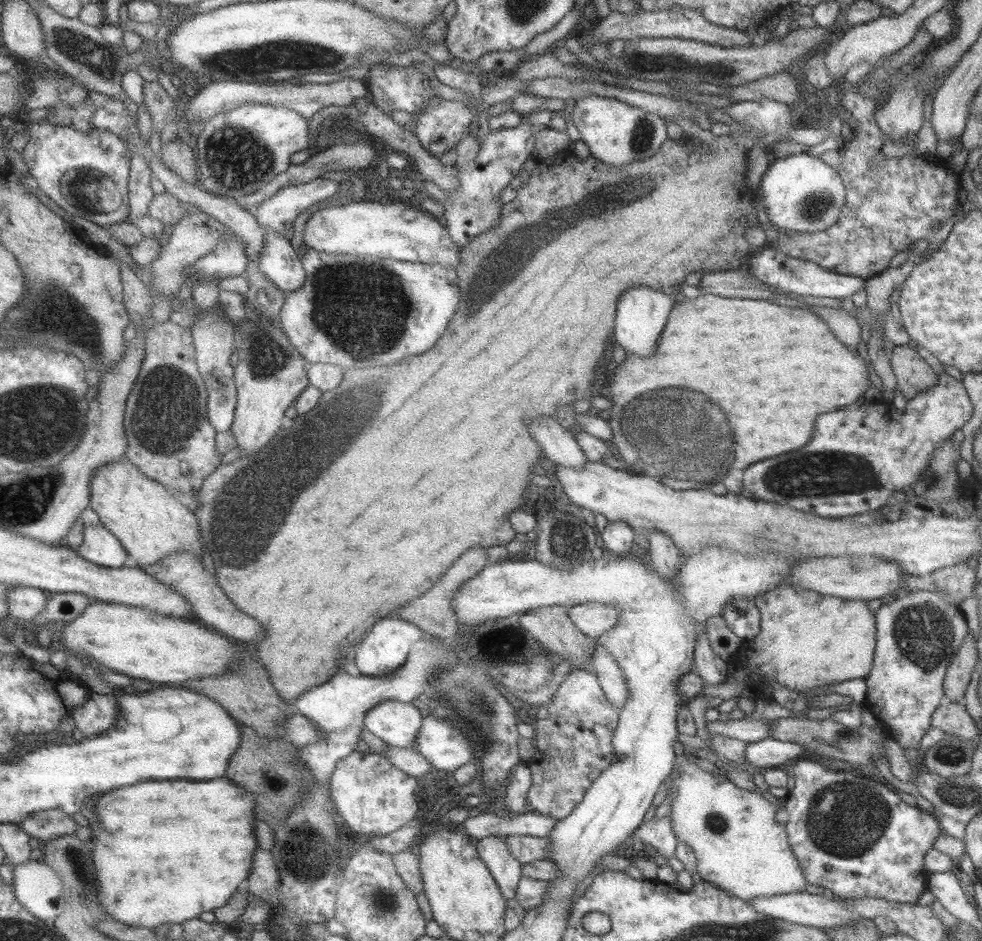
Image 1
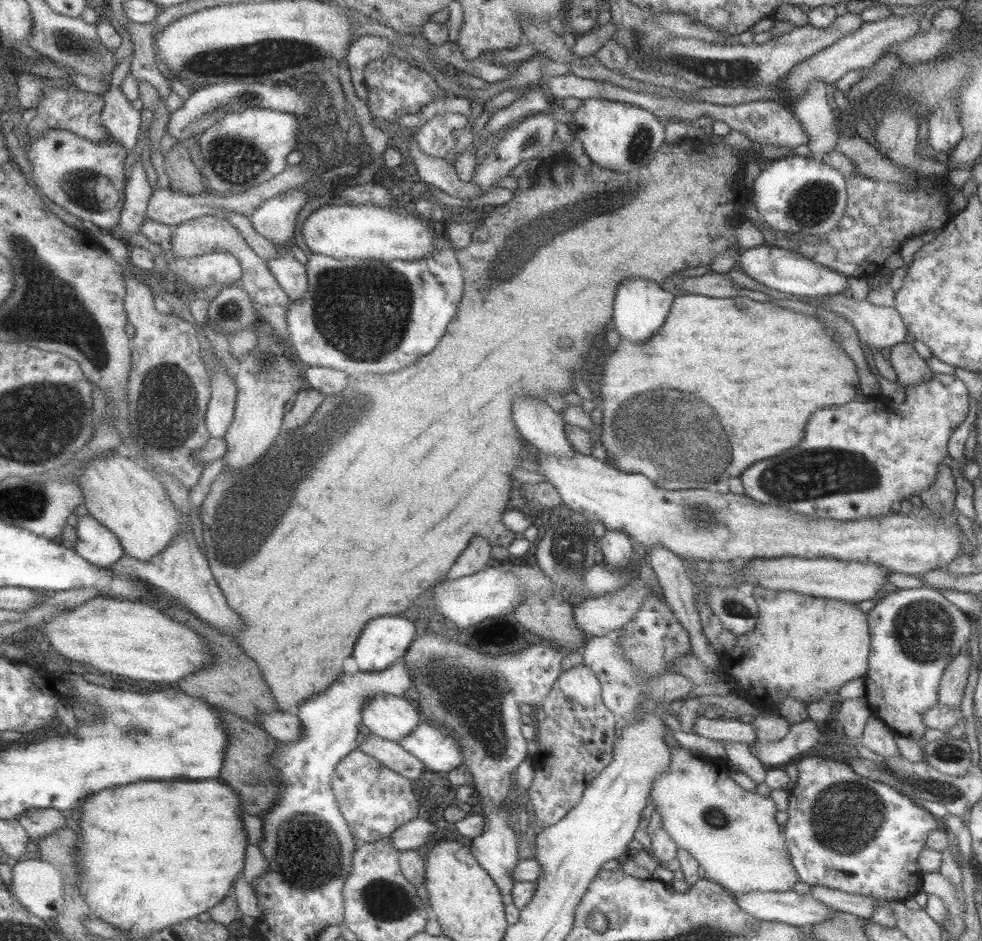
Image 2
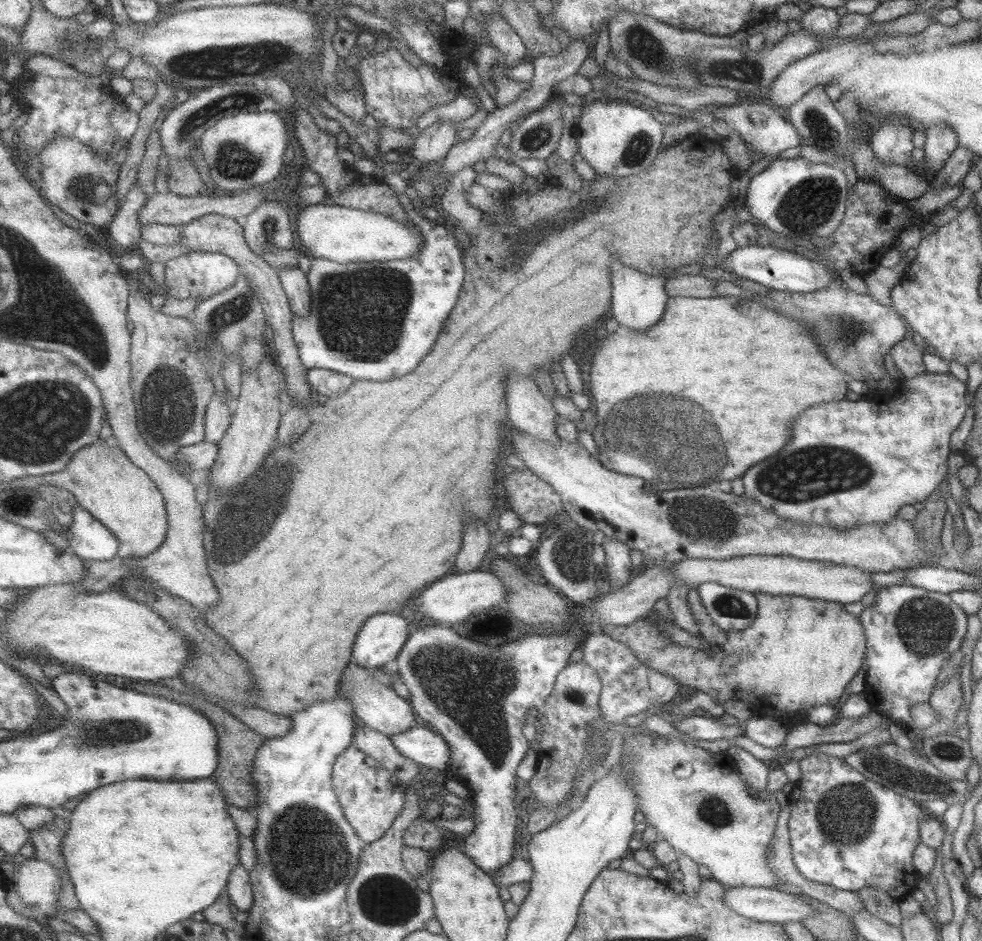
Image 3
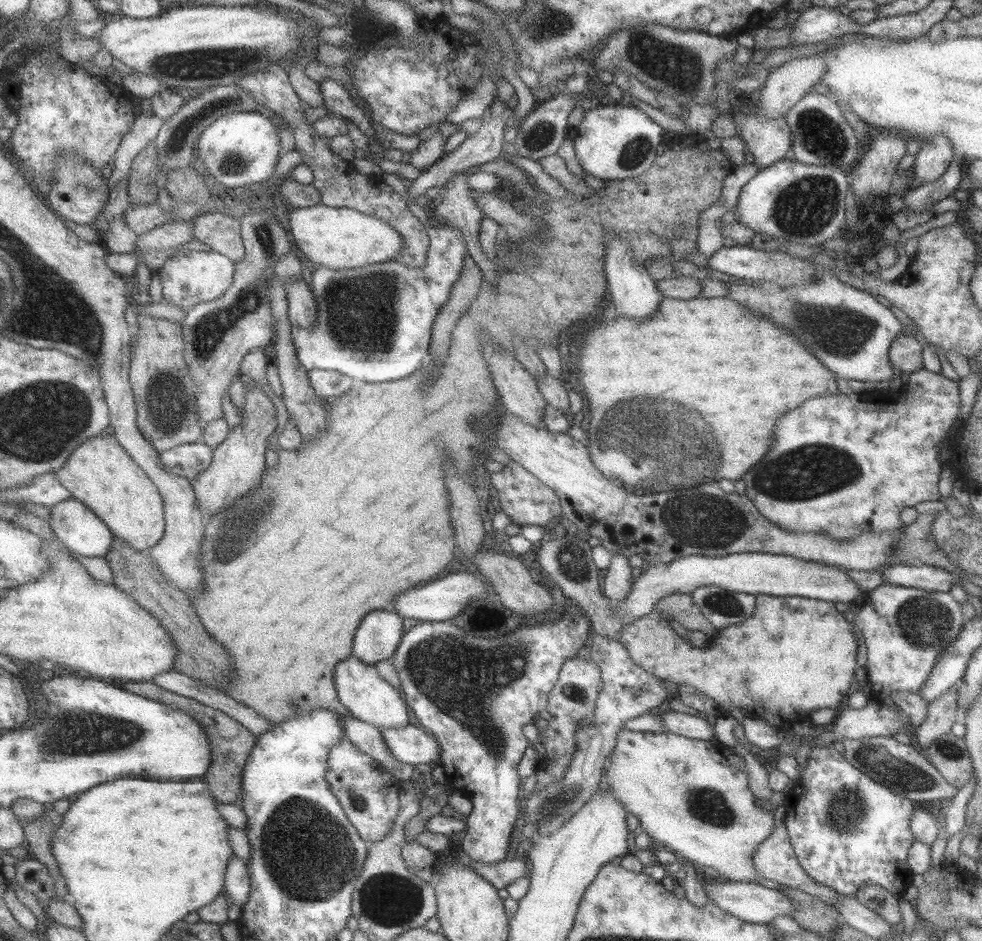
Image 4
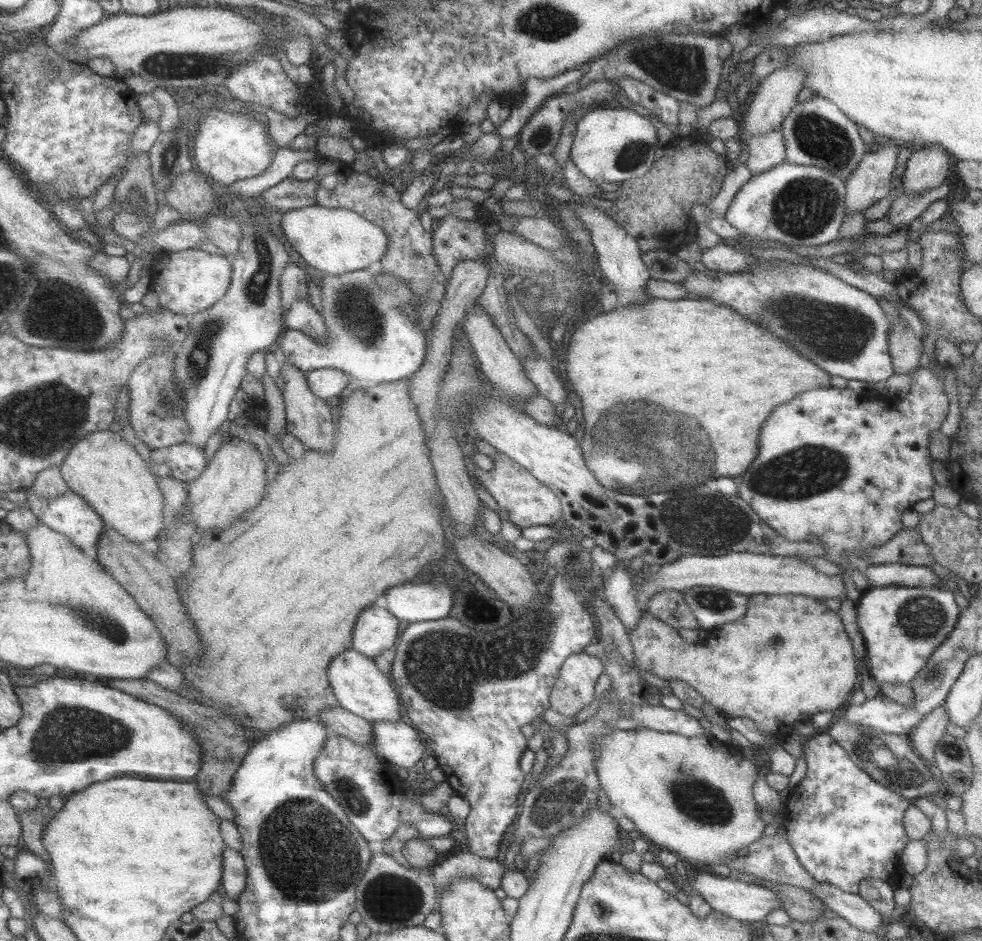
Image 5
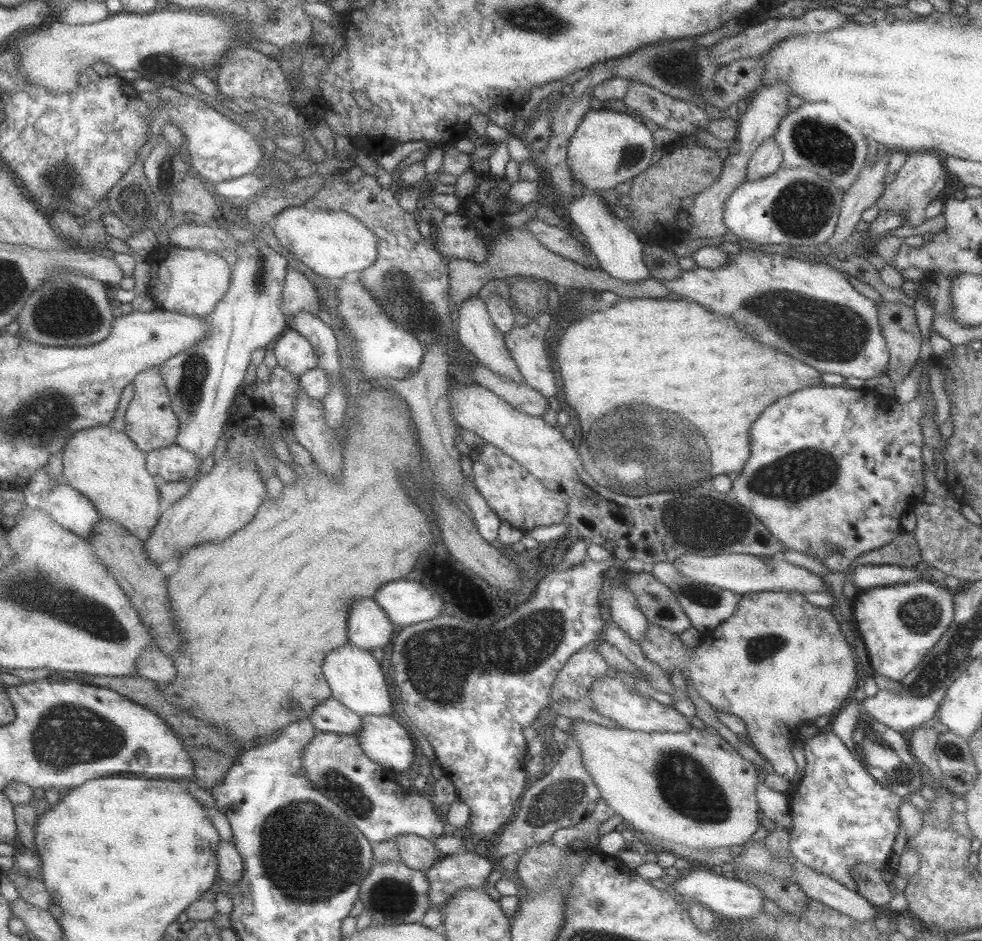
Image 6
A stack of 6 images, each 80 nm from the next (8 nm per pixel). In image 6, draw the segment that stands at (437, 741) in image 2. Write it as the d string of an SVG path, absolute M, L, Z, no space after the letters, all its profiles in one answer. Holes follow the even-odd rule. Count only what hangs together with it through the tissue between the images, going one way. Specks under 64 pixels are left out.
M369 715L362 719L358 739L364 753L385 769L409 770L414 761L413 740L405 724L403 727L403 722L391 715Z

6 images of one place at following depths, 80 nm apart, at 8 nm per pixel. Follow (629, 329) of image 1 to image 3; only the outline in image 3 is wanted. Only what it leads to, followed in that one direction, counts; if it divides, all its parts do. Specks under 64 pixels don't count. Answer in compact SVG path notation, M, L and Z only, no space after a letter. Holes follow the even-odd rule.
M615 259L612 264L612 311L611 316L618 324L633 330L645 330L653 326L664 313L666 300L669 298L664 291L666 279L663 276L649 276L636 268L625 266Z

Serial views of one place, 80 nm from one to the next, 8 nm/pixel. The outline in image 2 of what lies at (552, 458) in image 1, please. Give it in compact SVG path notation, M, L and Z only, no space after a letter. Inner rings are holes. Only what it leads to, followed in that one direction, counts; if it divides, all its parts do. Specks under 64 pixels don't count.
M519 395L512 406L513 421L529 444L550 455L570 457L575 450L564 433L561 415L547 400Z

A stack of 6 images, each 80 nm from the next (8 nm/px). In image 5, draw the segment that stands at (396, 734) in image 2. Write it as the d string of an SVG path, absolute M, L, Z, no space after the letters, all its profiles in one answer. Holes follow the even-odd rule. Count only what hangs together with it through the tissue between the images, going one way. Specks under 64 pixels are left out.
M351 648L351 650L337 656L328 670L328 677L332 681L333 691L342 707L362 716L365 720L370 720L372 723L406 719L401 704L401 696L394 682L391 681L393 678L381 672L373 658L369 658L369 656L365 656L365 654Z

